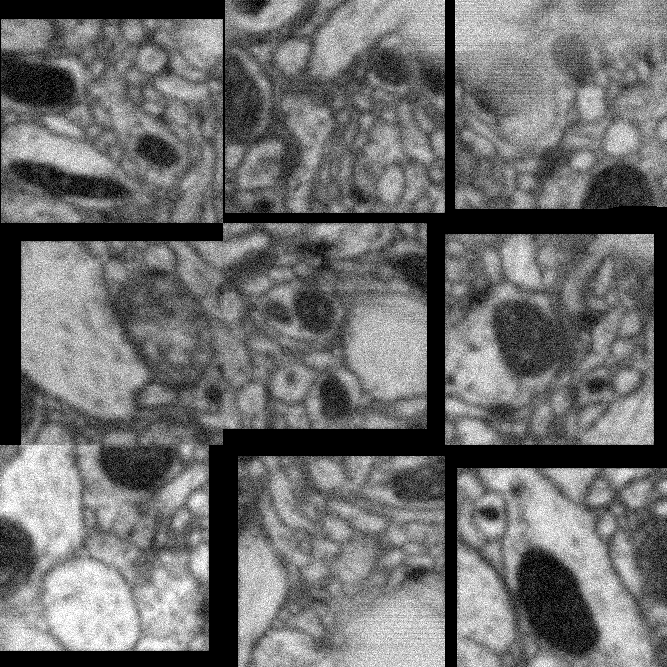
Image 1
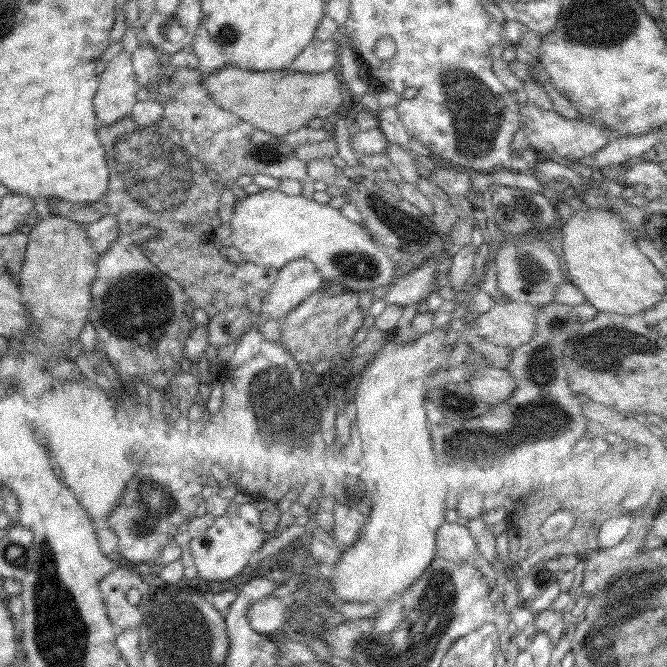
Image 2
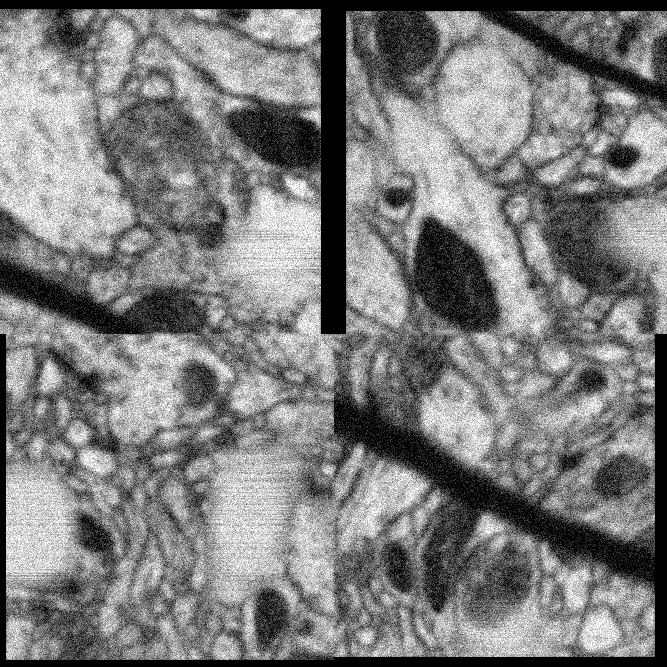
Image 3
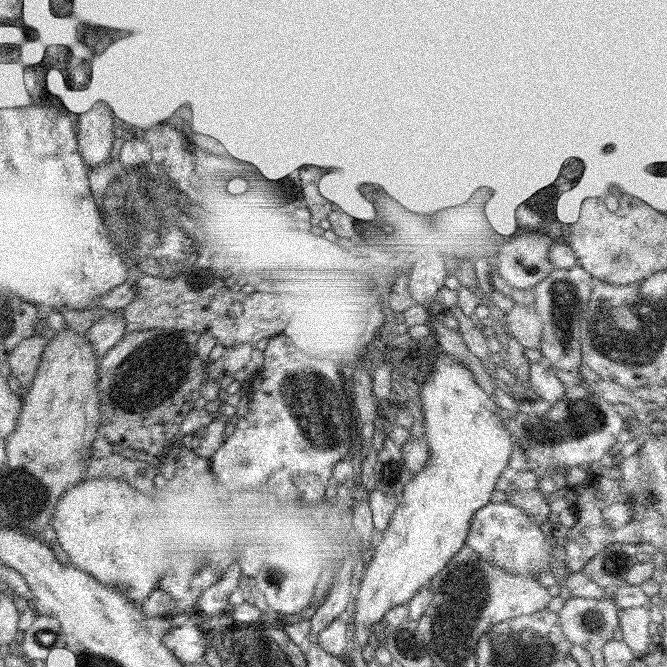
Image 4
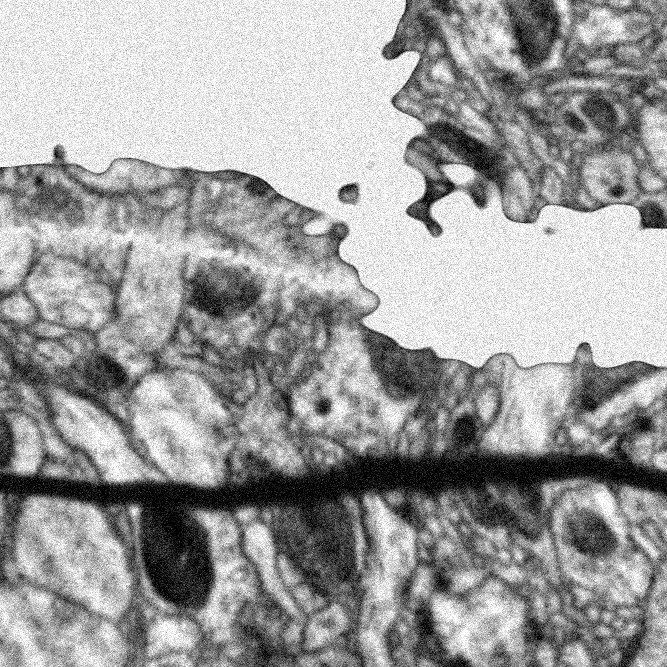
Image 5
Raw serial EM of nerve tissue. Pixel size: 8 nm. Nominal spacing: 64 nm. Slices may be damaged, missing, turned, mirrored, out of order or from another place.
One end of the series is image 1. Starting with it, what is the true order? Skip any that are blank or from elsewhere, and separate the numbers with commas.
1, 3, 4, 5, 2

